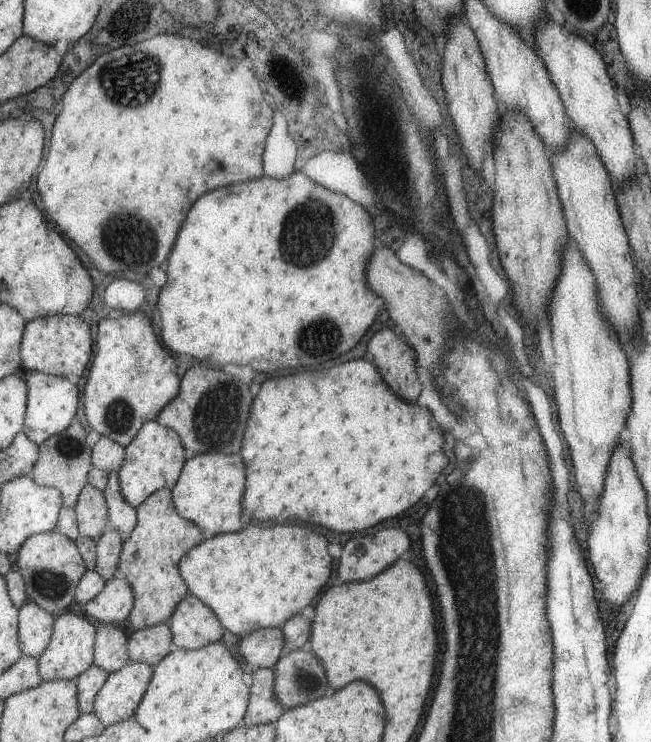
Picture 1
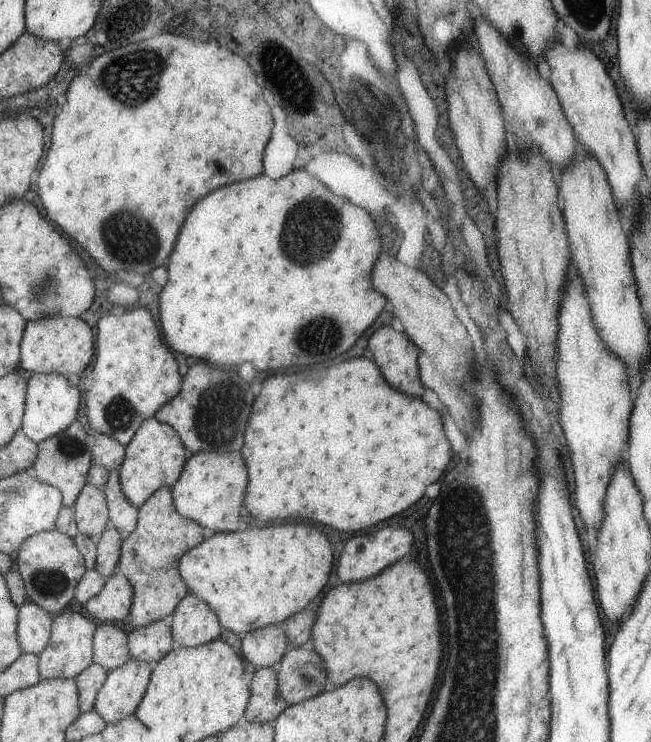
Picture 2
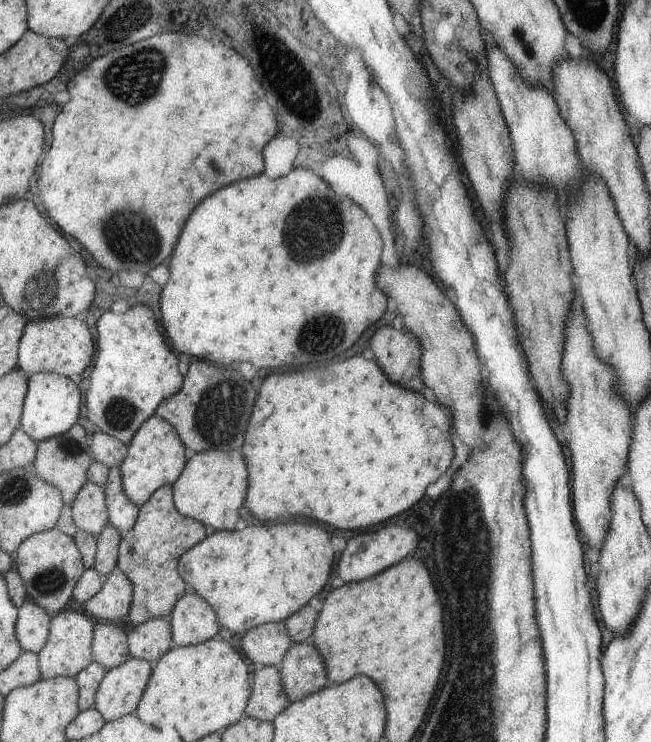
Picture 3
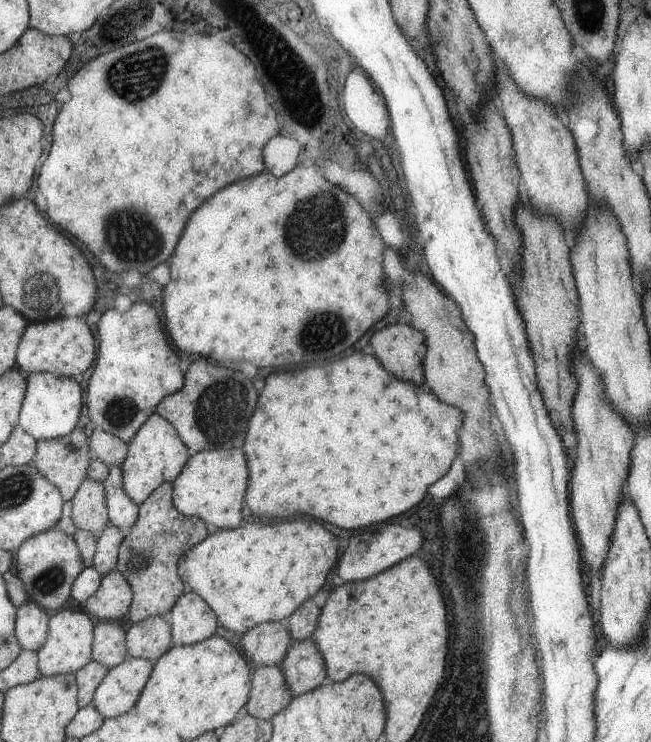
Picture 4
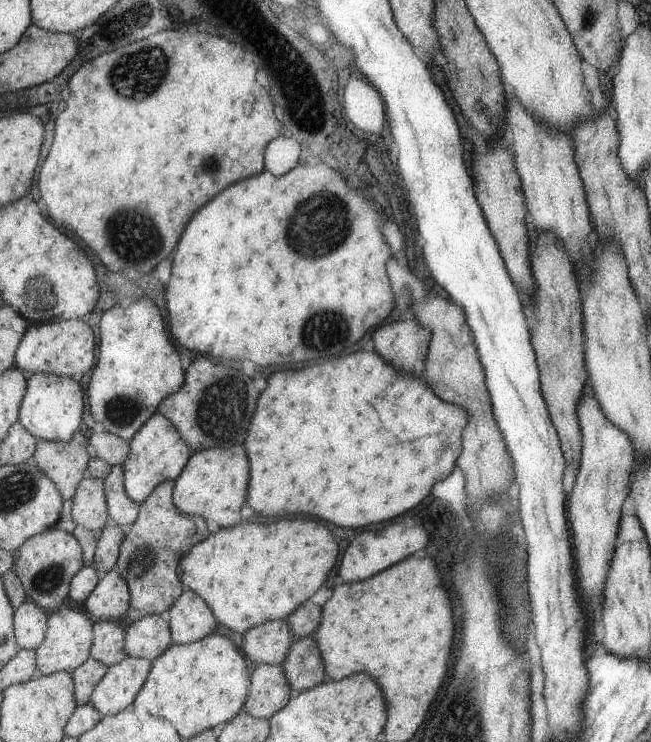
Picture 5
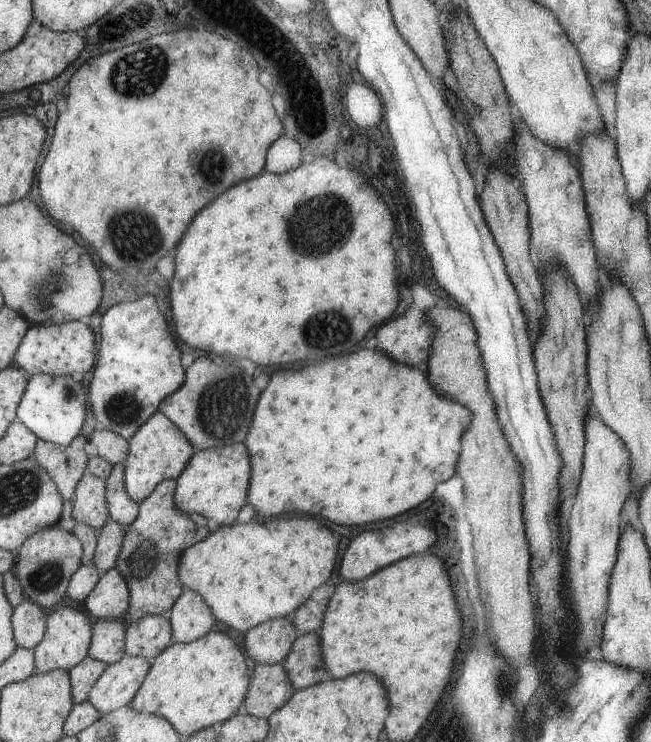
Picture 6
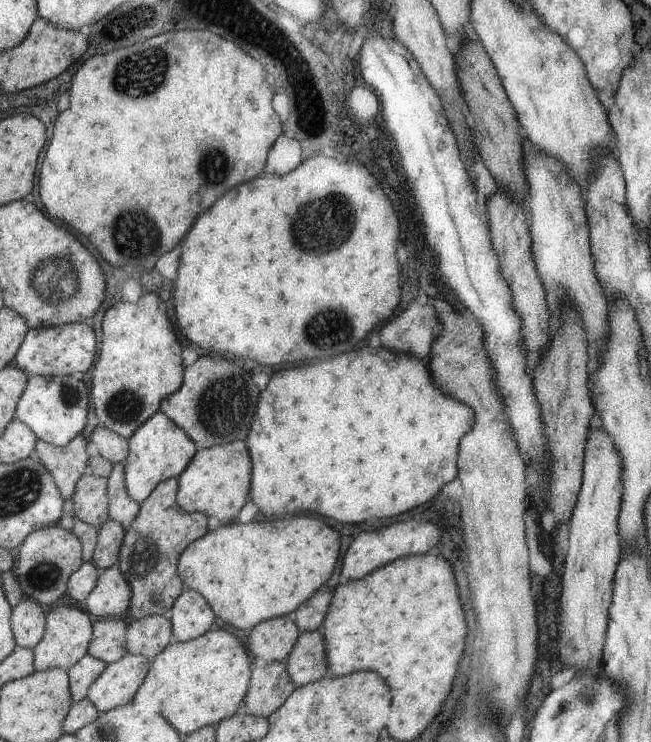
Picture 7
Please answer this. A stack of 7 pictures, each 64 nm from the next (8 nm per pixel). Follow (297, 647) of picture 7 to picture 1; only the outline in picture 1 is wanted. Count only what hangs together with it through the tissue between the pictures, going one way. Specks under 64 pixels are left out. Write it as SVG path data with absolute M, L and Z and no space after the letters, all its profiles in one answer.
M311 651L288 652L280 657L273 669L272 691L285 710L317 700L330 691L324 668Z

